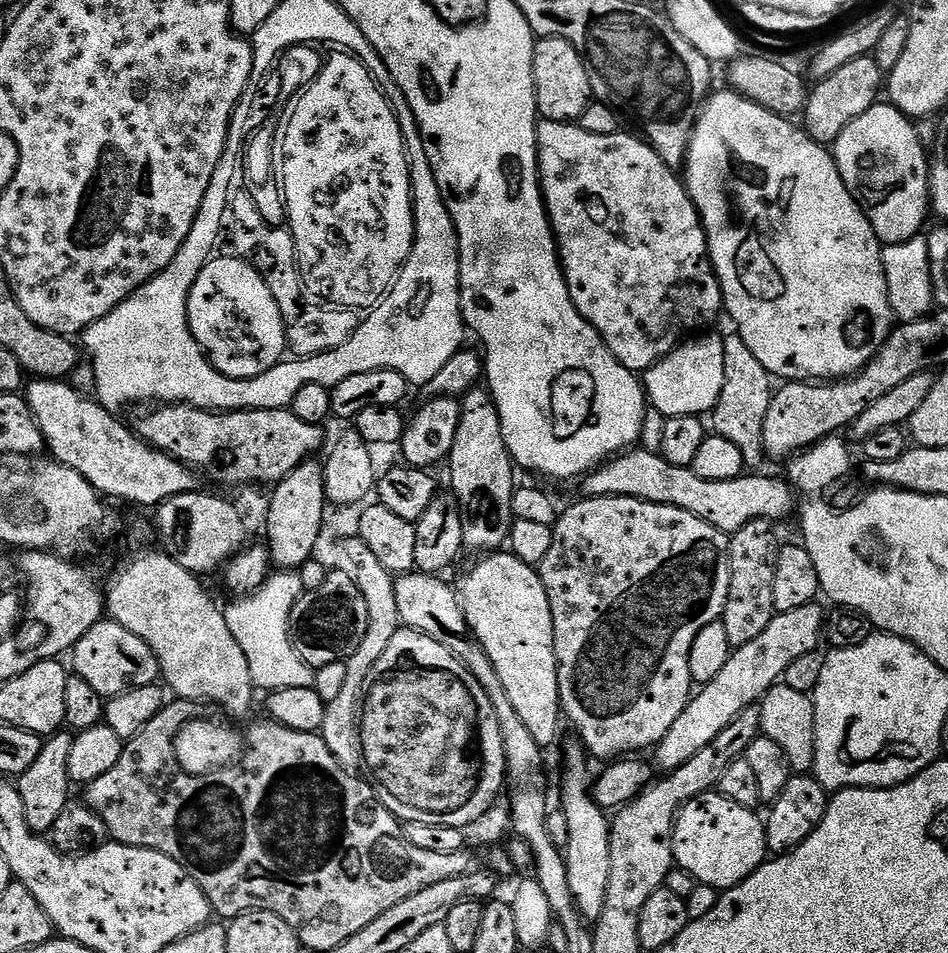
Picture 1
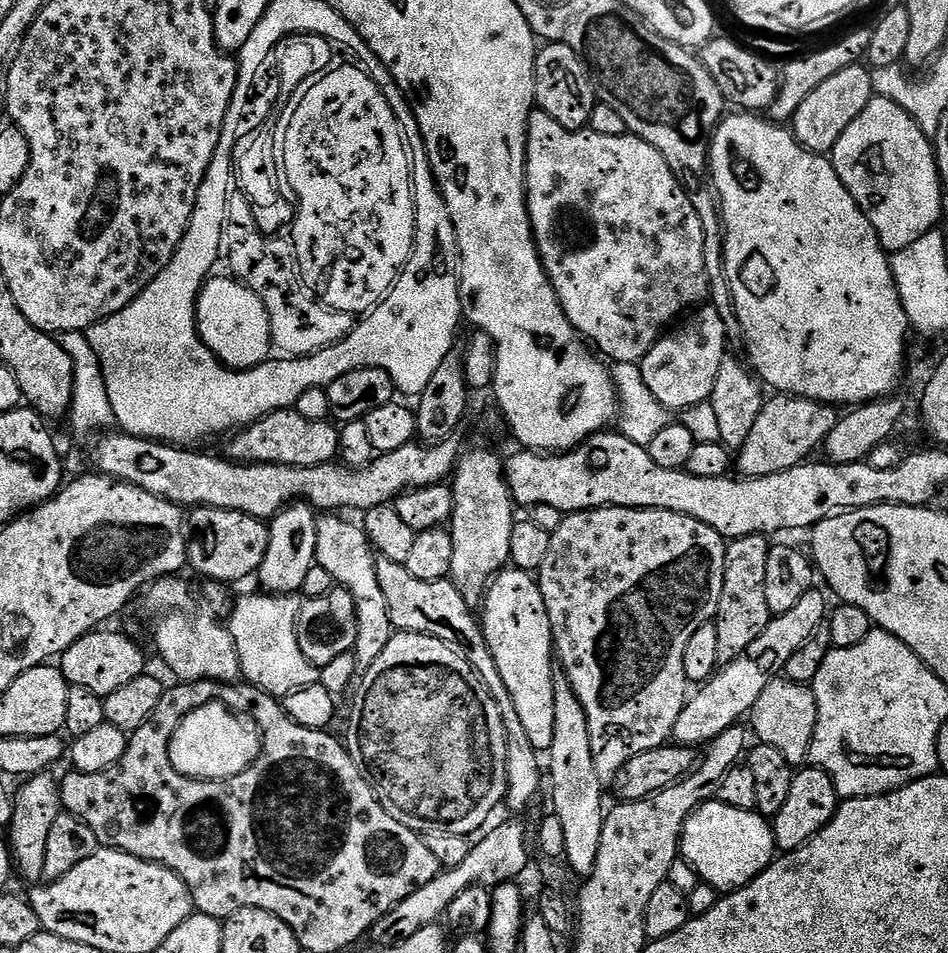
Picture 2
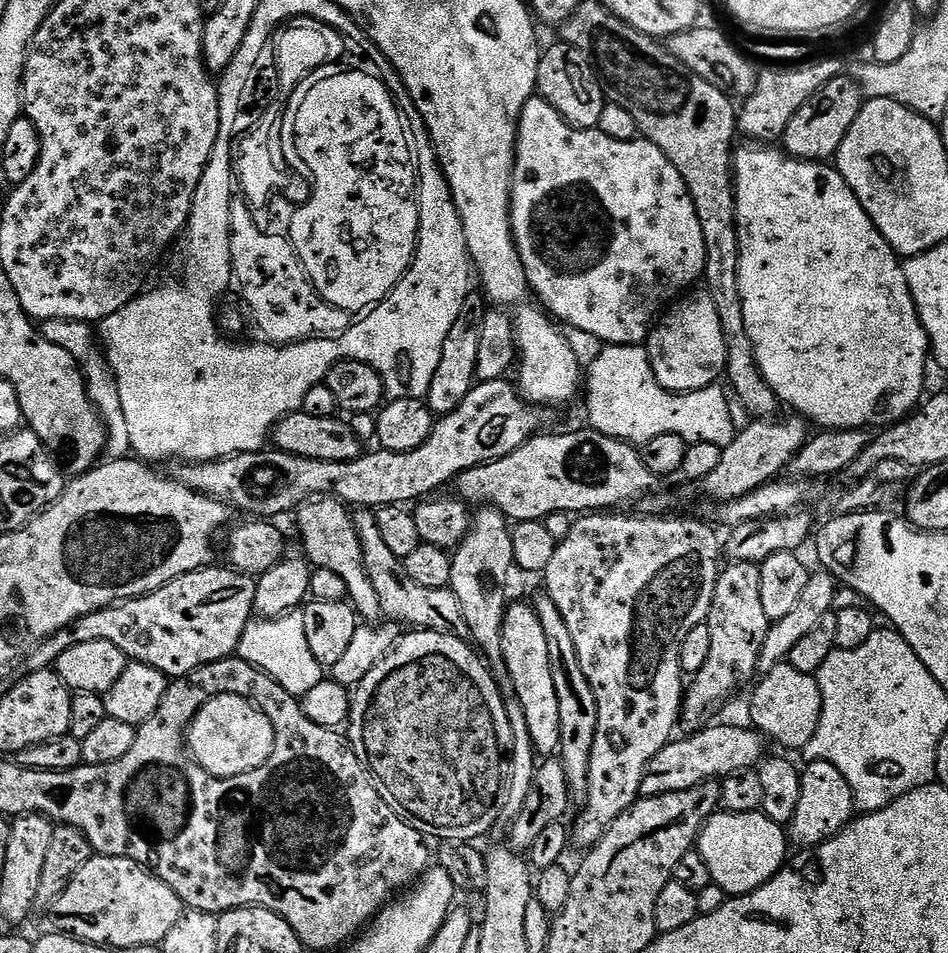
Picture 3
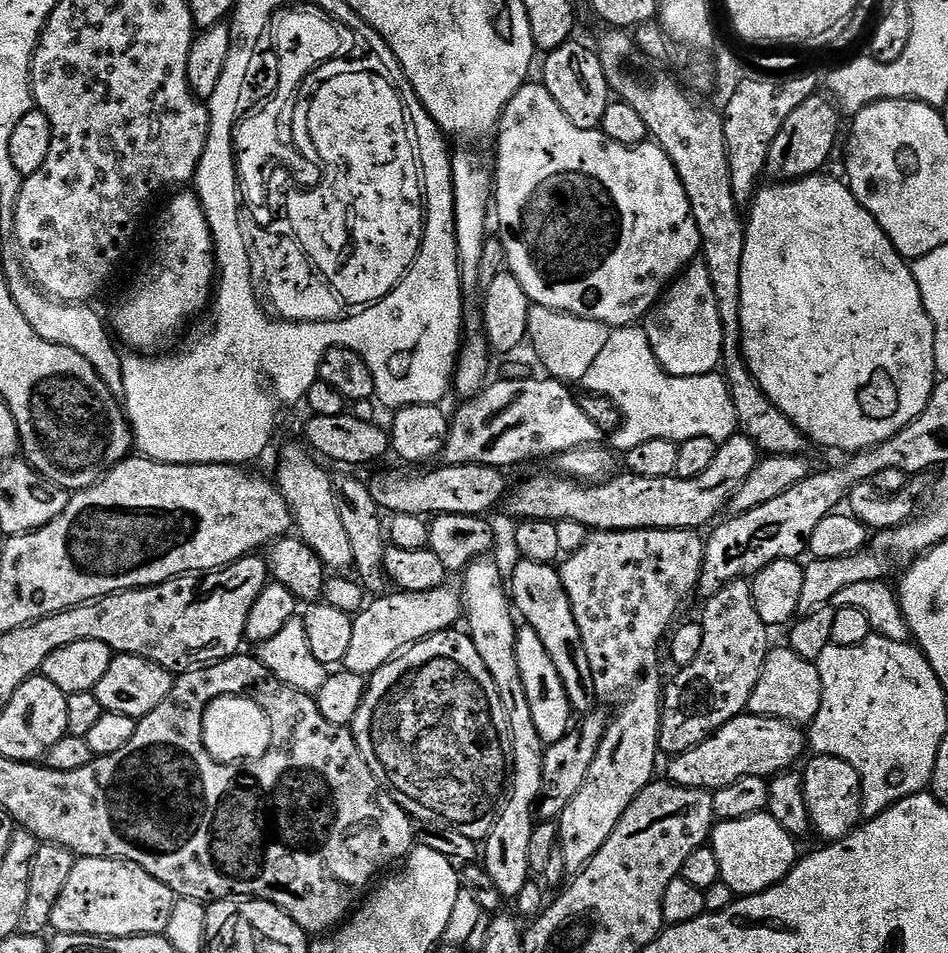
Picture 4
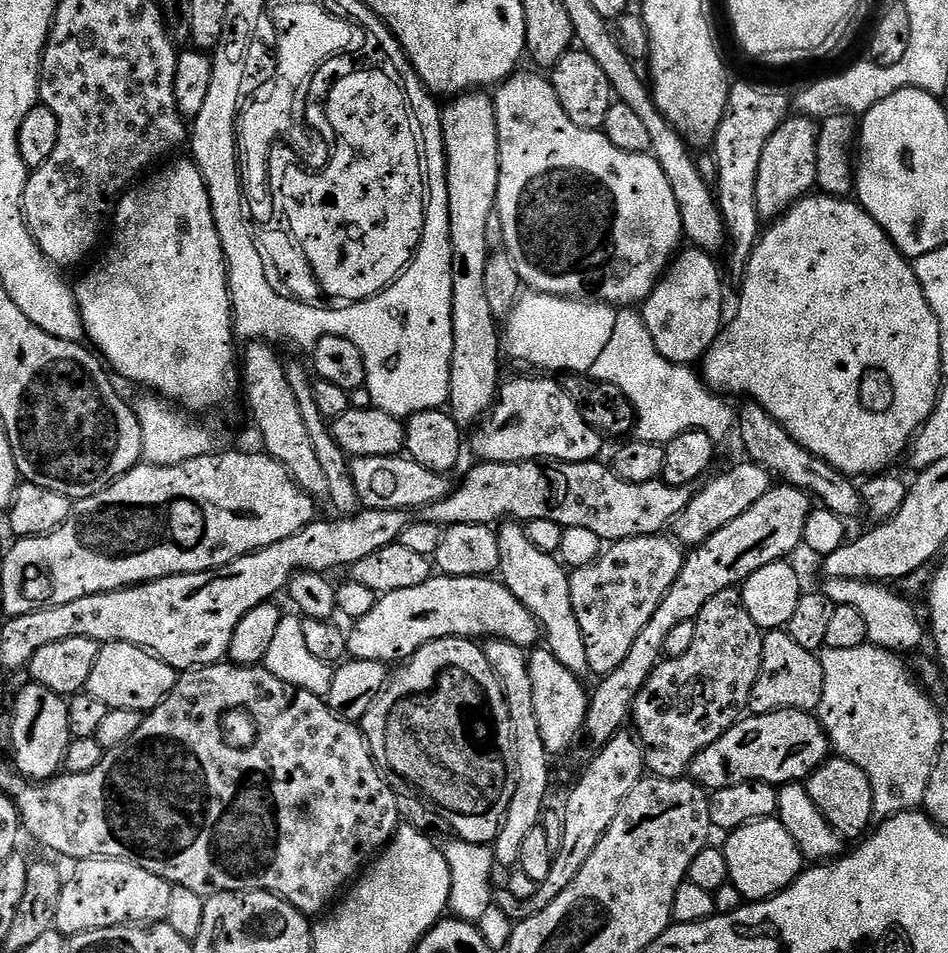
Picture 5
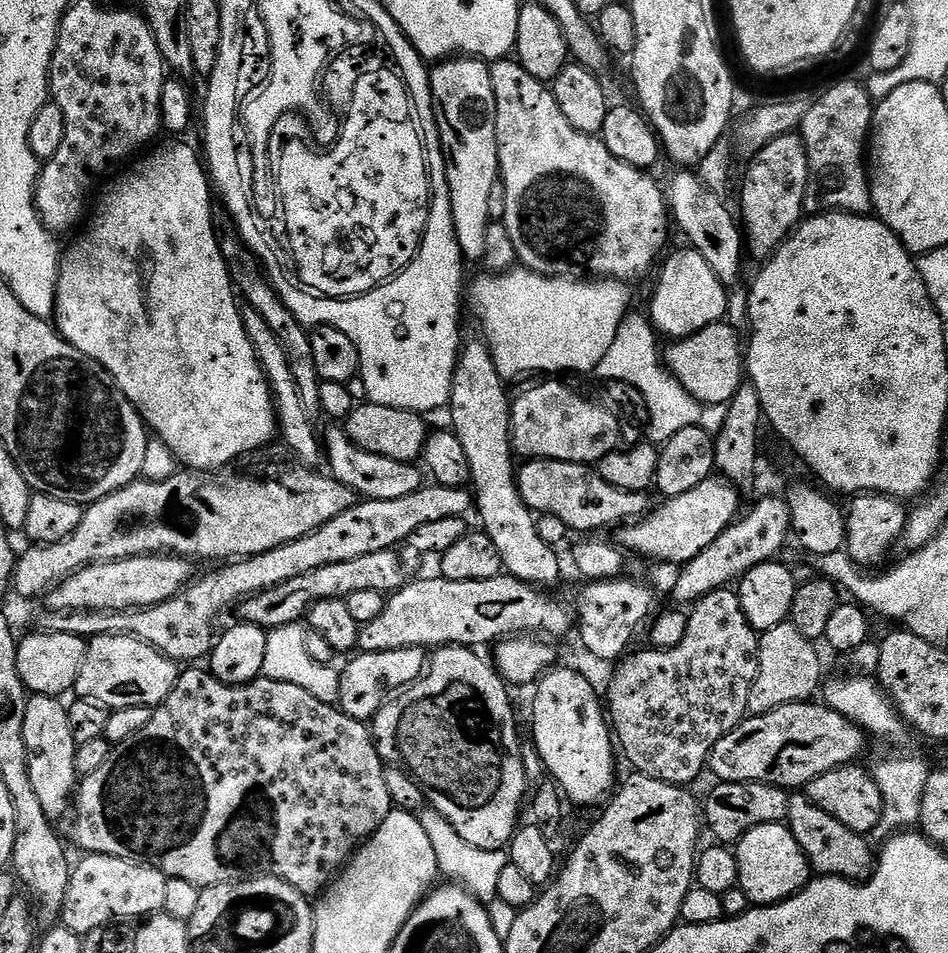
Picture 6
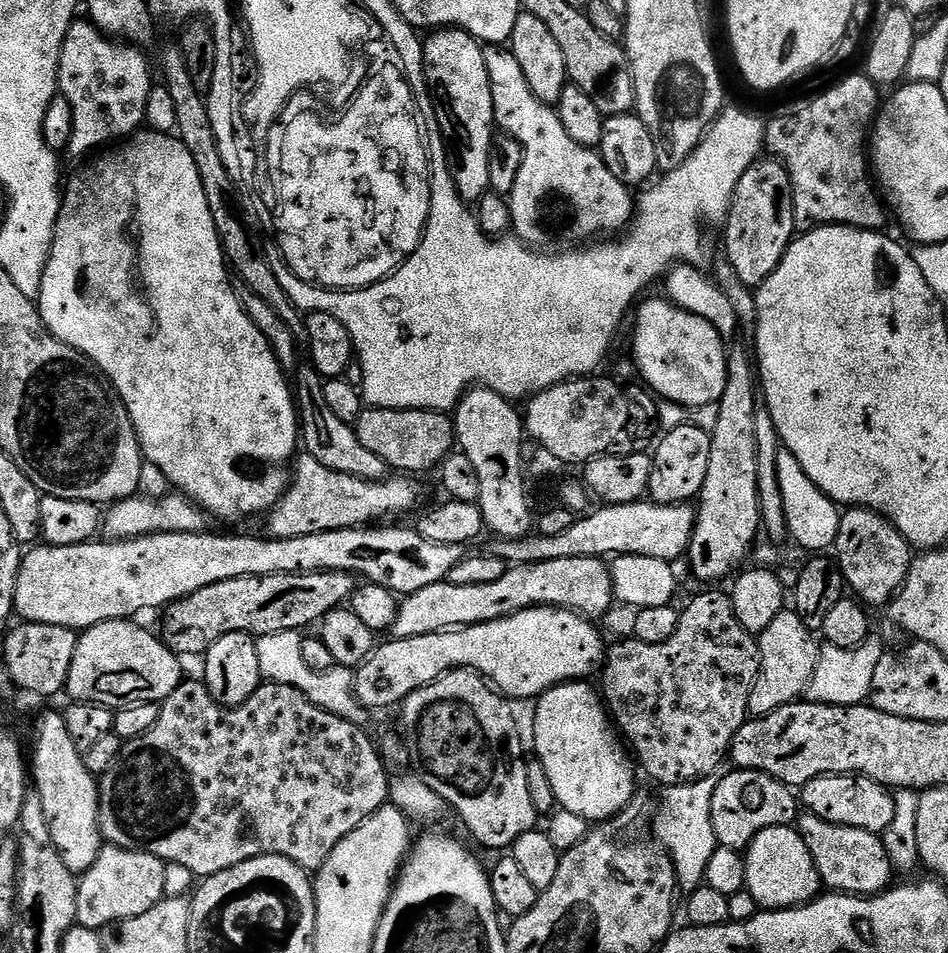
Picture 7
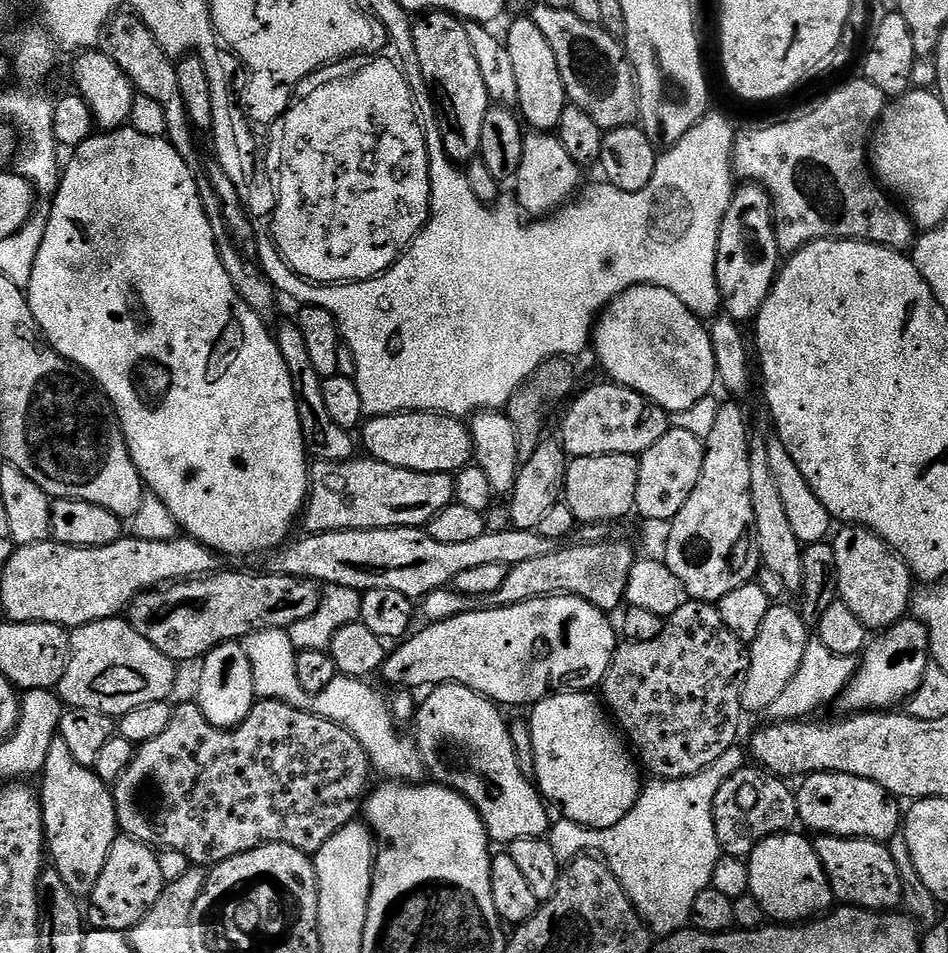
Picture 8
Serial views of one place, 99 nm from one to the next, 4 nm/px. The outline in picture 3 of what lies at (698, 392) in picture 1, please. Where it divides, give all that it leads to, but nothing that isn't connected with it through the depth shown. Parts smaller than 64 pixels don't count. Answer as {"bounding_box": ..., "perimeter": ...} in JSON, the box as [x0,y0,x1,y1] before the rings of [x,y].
{"bounding_box":[646,290,726,392],"perimeter":[[[707,290],[696,291],[677,299],[648,333],[646,349],[653,376],[668,392],[702,390],[715,385],[725,375],[726,342],[718,306],[714,306],[714,298]]]}

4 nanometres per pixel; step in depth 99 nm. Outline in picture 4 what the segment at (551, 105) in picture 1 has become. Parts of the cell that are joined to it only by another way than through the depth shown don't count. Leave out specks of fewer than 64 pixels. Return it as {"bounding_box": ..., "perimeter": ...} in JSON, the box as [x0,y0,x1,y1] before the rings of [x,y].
{"bounding_box":[542,42,610,130],"perimeter":[[[569,42],[558,46],[558,50],[547,53],[544,59],[544,77],[542,83],[550,90],[554,102],[562,109],[562,114],[574,122],[582,130],[599,129],[602,114],[606,114],[606,106],[610,102],[610,89],[606,82],[606,74],[602,70],[602,62],[591,47]]]}

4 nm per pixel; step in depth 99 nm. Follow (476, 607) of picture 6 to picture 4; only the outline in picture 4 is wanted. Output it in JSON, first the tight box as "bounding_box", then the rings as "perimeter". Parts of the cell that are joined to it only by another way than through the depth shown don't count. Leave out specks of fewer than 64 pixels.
{"bounding_box":[343,586,462,678],"perimeter":[[[445,586],[425,592],[392,590],[377,595],[373,604],[372,601],[365,603],[355,613],[352,622],[354,634],[350,637],[350,647],[346,649],[343,671],[367,678],[419,640],[455,629],[459,625],[456,623],[462,620],[462,596],[459,591],[451,592],[450,588]]]}

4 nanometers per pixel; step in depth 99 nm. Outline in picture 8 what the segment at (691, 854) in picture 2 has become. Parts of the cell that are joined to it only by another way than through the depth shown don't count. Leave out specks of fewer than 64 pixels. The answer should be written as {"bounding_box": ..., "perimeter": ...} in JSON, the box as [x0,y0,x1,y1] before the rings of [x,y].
{"bounding_box":[747,830,834,922],"perimeter":[[[789,830],[766,838],[747,857],[750,895],[758,898],[765,917],[772,922],[804,922],[831,909],[834,904],[832,887],[816,853],[815,843],[807,835],[796,834]]]}

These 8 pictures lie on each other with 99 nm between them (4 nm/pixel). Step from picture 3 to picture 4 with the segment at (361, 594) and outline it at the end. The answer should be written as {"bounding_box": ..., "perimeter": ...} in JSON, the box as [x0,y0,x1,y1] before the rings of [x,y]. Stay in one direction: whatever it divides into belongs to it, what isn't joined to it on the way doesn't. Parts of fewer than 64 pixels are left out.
{"bounding_box":[274,443,354,569],"perimeter":[[[303,443],[300,444],[288,444],[281,450],[280,465],[276,468],[276,476],[274,475],[274,483],[282,498],[286,498],[286,506],[292,512],[295,535],[324,563],[325,569],[351,569],[354,553],[350,551],[350,537],[346,535],[346,530],[342,530],[338,498],[332,485],[333,473],[328,473],[323,468],[325,465],[317,462],[313,453]]]}

